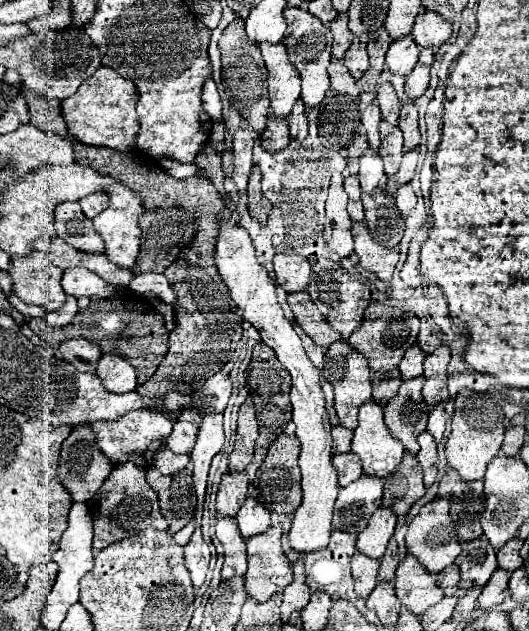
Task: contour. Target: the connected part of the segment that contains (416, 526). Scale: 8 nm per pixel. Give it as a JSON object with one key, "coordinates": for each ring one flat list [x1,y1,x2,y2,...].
{"coordinates":[[435,498,433,502,425,504,419,510,419,514,409,524,407,538,405,538,405,548,431,574,439,574,443,568,447,568,449,564,455,562,455,558,461,554,461,546,455,538,455,528,449,520,449,502,447,502,447,498]]}

